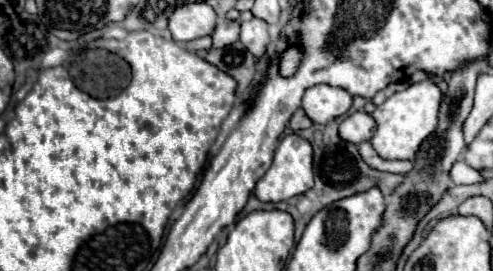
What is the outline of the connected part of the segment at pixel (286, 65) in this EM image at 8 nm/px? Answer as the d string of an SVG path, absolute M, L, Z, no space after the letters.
M292 45L284 55L282 55L282 61L280 61L280 73L284 77L288 75L294 75L298 63L302 59L302 47L300 45Z

